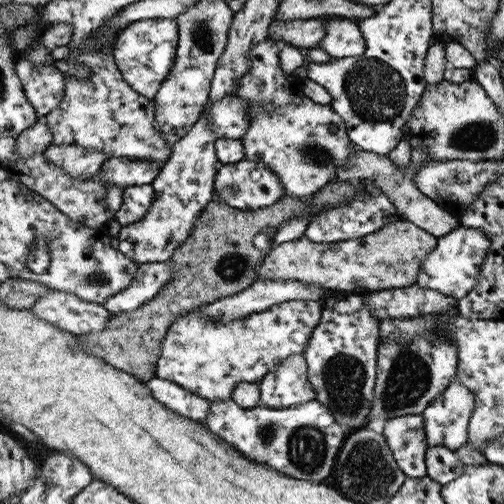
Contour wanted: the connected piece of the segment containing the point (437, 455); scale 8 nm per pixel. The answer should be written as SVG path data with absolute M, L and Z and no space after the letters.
M444 445L428 447L425 454L426 474L440 483L440 486L455 481L466 468L455 451Z

